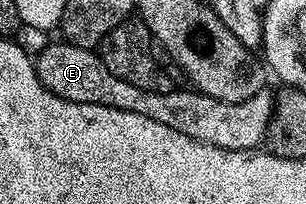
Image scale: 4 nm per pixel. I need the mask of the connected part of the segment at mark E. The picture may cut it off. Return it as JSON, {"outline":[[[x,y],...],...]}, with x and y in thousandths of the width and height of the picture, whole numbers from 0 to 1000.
{"outline":[[[216,206],[190,211],[160,221],[114,294],[114,353],[127,392],[163,451],[186,461],[186,480],[255,510],[314,510],[399,549],[474,559],[474,578],[500,578],[500,598],[565,618],[565,637],[592,637],[592,657],[644,696],[693,706],[735,735],[817,745],[869,691],[879,598],[899,554],[899,480],[882,446],[843,451],[827,461],[827,480],[765,510],[683,480],[683,461],[647,441],[461,441],[461,422],[435,422],[435,402],[405,402],[399,382],[382,382],[382,363],[369,363],[369,343],[343,324],[320,250]]]}

